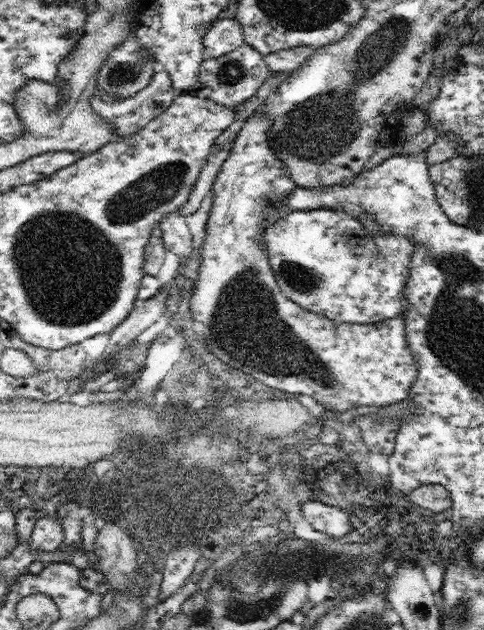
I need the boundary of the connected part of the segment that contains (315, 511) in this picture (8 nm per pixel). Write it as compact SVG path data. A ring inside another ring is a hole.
M304 502L301 505L301 515L311 524L313 528L340 539L348 535L351 524L348 515L341 508L328 506L323 502Z

